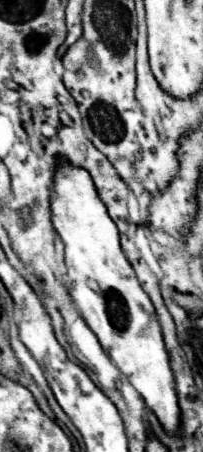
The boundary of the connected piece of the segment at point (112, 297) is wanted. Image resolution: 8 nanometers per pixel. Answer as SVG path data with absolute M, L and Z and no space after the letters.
M63 158L57 160L57 170L53 178L51 188L51 222L57 230L63 246L65 246L65 264L67 264L67 288L77 304L79 314L85 318L87 326L97 334L101 346L107 350L109 358L115 362L115 366L127 376L127 380L135 386L135 390L143 396L145 404L157 414L159 422L167 432L177 432L181 426L179 422L179 404L177 404L177 390L173 372L169 366L169 356L163 344L161 326L157 322L155 308L149 300L149 296L143 292L135 270L131 268L129 260L125 258L121 244L119 244L119 230L111 216L107 214L105 204L101 202L97 188L93 184L91 174L75 164L65 162Z

